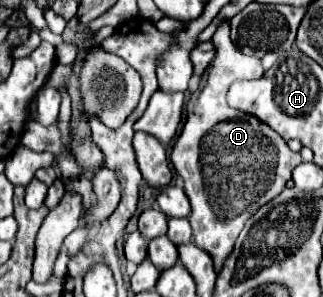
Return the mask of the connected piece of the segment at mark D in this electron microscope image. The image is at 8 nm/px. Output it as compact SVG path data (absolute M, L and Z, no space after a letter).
M229 19L221 21L213 33L213 45L217 49L217 57L213 57L213 65L209 65L207 75L205 75L205 85L195 101L187 105L187 121L183 125L183 131L171 151L171 163L177 171L177 175L183 177L185 181L185 193L191 201L191 215L189 223L193 229L193 243L201 249L205 249L213 261L215 261L215 271L221 273L221 265L225 263L225 257L233 251L233 245L245 225L245 221L265 203L269 203L273 197L277 197L283 189L285 183L291 179L291 171L301 163L301 153L295 153L289 149L287 141L269 129L263 121L259 121L253 115L247 115L239 109L231 109L225 101L227 89L233 81L251 81L259 79L263 75L261 59L243 55L233 41L229 39Z

